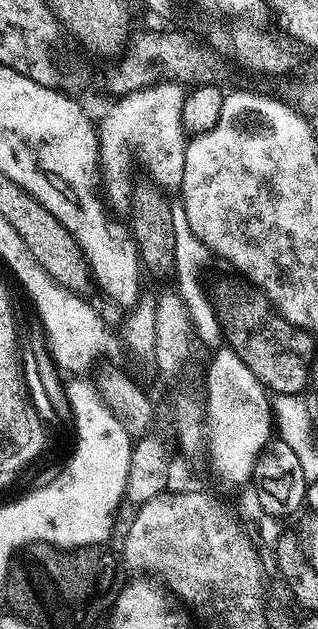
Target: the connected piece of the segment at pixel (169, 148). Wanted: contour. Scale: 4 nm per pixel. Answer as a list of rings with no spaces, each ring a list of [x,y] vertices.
[[[163,80],[167,82],[159,82],[148,84],[139,90],[134,90],[128,94],[122,95],[107,110],[107,115],[103,119],[98,119],[97,133],[99,135],[99,160],[101,163],[102,173],[105,175],[105,194],[108,199],[111,198],[115,202],[119,202],[128,197],[129,181],[127,182],[127,172],[131,164],[131,150],[137,154],[148,172],[150,177],[154,179],[160,187],[167,186],[182,187],[183,177],[185,176],[185,148],[187,147],[189,138],[183,132],[181,124],[181,104],[185,93],[184,87],[175,80]]]

